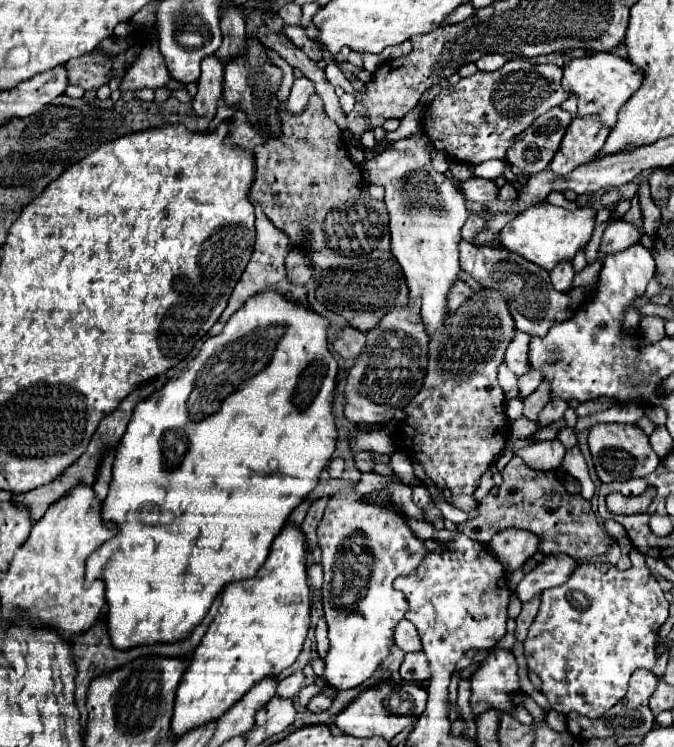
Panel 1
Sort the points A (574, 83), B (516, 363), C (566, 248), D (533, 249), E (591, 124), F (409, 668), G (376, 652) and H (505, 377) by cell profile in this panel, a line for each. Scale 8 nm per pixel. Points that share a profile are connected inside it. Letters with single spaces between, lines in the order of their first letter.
A
B
C D
E
F
G
H

